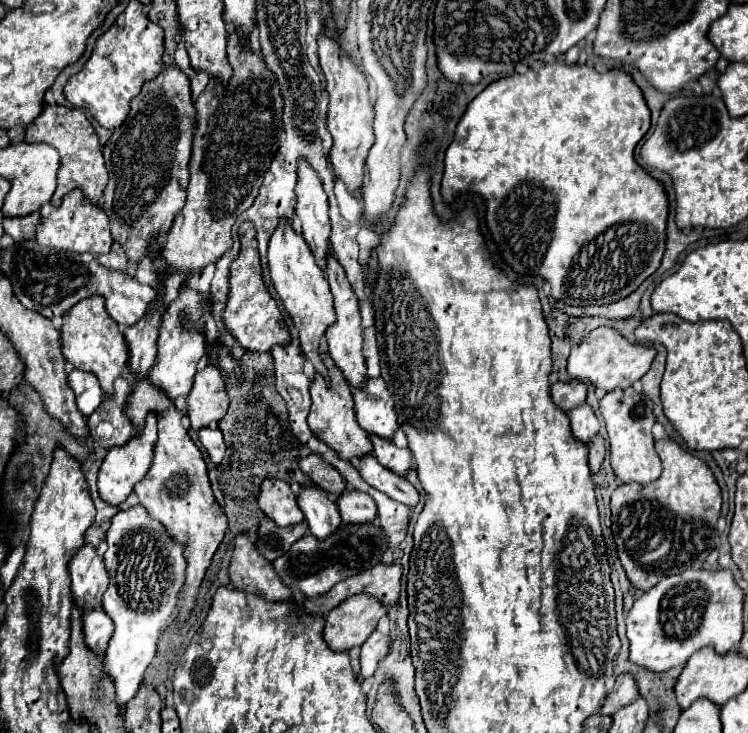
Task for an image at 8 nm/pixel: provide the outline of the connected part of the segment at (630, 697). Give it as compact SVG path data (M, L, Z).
M620 674L616 678L614 688L608 692L608 696L600 708L600 714L614 716L620 708L632 704L636 698L638 698L638 688L636 688L634 678L630 674Z

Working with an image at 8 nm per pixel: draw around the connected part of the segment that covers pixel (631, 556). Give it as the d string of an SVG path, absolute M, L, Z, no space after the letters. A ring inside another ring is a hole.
M672 440L656 442L656 452L662 460L662 476L648 486L638 484L622 484L612 492L610 508L612 508L612 534L618 550L618 558L626 570L626 578L630 580L632 588L650 590L656 586L664 576L672 576L684 572L688 568L702 568L708 554L714 550L710 544L716 544L716 522L720 516L722 496L720 486L706 462L692 456L690 452L682 450Z

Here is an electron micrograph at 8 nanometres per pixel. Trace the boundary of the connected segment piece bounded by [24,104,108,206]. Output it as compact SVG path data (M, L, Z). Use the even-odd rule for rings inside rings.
M44 106L44 110L36 116L36 120L32 120L26 126L26 142L44 142L50 144L58 150L60 154L60 168L58 168L58 186L56 192L52 196L52 204L58 206L62 202L62 198L72 190L72 188L82 188L82 192L94 202L98 204L102 198L102 190L106 186L106 166L104 166L104 158L102 158L102 150L100 150L100 142L98 142L98 134L94 132L90 120L86 118L86 114L82 110L74 110L74 108L66 108L66 106Z

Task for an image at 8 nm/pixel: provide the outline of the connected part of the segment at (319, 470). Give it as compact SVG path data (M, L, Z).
M308 454L304 460L300 460L300 468L304 474L312 478L314 484L318 484L322 490L326 490L332 498L340 498L346 490L346 480L336 472L330 464L326 464L318 454Z

